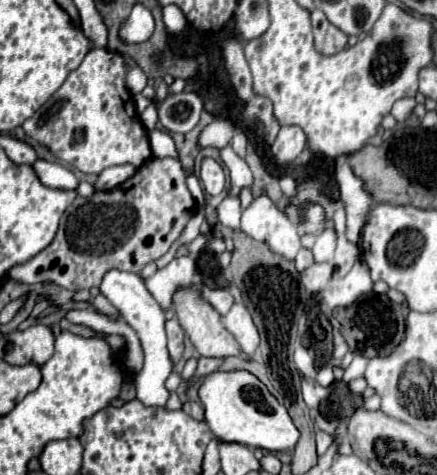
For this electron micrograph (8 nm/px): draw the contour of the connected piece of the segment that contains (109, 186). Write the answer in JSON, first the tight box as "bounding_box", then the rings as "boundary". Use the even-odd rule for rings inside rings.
{"bounding_box":[93,164,135,190],"boundary":[[[123,164],[123,166],[111,166],[107,170],[103,170],[97,178],[97,182],[93,184],[97,190],[113,190],[119,184],[123,184],[127,178],[131,178],[135,172],[135,168],[131,164]]]}

